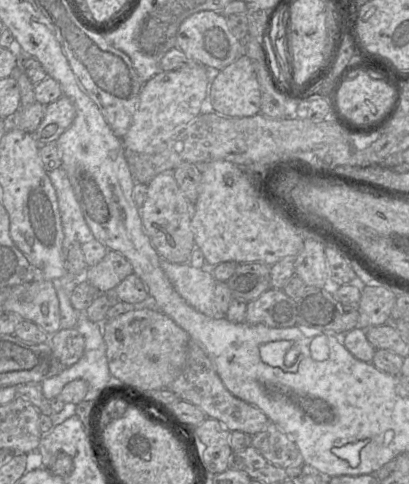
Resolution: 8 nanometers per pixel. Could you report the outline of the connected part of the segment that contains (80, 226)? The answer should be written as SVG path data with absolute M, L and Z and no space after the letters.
M63 168L48 172L55 188L62 221L64 238L62 249L66 252L74 243L84 244L94 239L87 225L73 188Z

